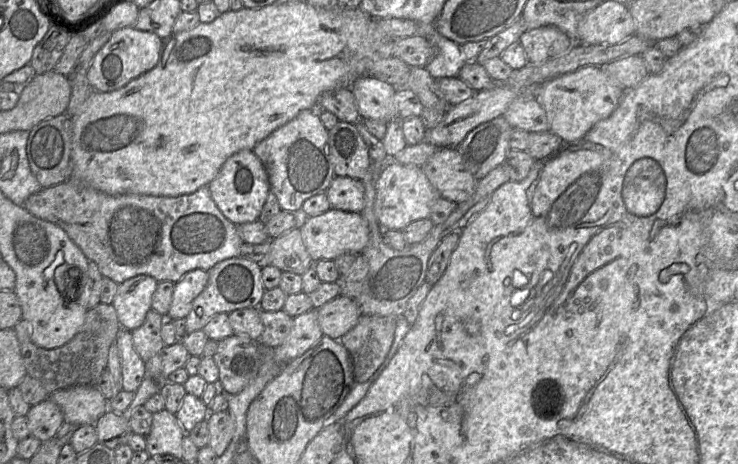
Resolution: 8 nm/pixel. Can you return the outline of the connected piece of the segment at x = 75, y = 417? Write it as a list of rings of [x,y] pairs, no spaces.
[[[77,385],[55,391],[49,399],[63,412],[64,422],[74,425],[95,425],[109,410],[108,402],[95,385]]]

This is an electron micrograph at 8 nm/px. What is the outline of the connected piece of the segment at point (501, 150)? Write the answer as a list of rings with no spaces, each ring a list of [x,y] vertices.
[[[499,116],[473,129],[457,146],[466,169],[478,181],[506,161],[513,129],[504,116]]]

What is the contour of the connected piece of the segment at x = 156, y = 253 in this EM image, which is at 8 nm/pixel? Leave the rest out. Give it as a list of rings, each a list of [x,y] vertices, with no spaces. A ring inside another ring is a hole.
[[[68,179],[30,195],[23,207],[35,217],[62,228],[86,258],[98,266],[103,277],[117,284],[137,275],[148,275],[158,282],[176,283],[191,270],[210,271],[221,261],[239,257],[243,244],[237,227],[218,209],[208,187],[176,197],[137,194],[111,196]]]

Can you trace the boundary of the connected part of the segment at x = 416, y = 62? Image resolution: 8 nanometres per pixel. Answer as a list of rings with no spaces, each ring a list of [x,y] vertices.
[[[423,36],[394,39],[391,57],[403,60],[410,67],[425,67],[434,55],[434,46]]]

